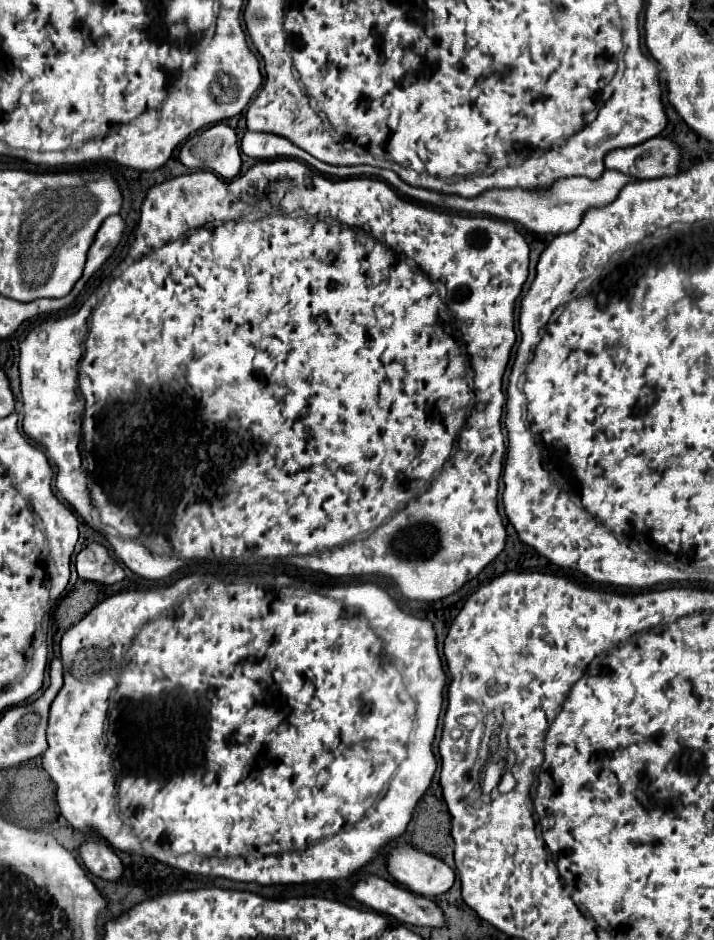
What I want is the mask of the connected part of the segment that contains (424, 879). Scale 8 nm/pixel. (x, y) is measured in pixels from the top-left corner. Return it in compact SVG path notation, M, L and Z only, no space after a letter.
M396 845L386 857L388 873L412 893L436 897L454 885L454 871L438 857L414 845Z

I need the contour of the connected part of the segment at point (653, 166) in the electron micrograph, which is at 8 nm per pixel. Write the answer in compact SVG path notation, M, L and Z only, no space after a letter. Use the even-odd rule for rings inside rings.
M652 137L640 145L626 149L612 149L604 165L606 169L616 169L634 179L654 179L664 175L674 175L678 171L680 149L664 137Z

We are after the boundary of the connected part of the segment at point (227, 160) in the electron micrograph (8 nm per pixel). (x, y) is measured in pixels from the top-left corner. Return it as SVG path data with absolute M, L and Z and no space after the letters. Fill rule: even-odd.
M216 123L188 137L178 157L190 169L212 169L224 179L234 179L242 167L236 133L226 123Z

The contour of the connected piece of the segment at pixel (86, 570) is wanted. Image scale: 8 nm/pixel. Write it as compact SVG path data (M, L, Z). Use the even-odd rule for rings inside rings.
M90 543L76 555L76 571L80 579L102 585L114 585L124 579L124 569L100 543Z

